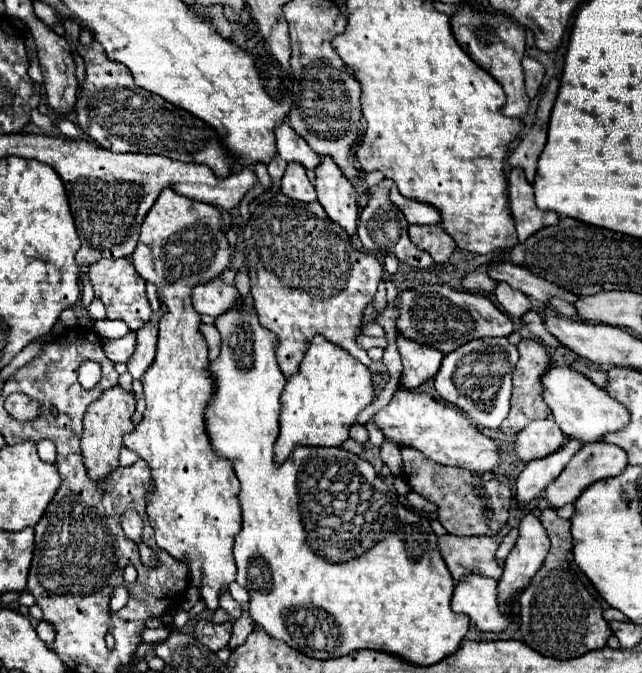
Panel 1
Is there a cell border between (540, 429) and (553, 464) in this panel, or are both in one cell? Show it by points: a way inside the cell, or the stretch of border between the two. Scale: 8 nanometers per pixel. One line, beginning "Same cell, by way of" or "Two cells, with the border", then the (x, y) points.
Two cells, with the border (526, 463), (531, 462), (531, 460), (546, 458), (549, 454), (558, 453), (560, 449), (563, 449), (563, 446), (567, 445), (570, 439)

